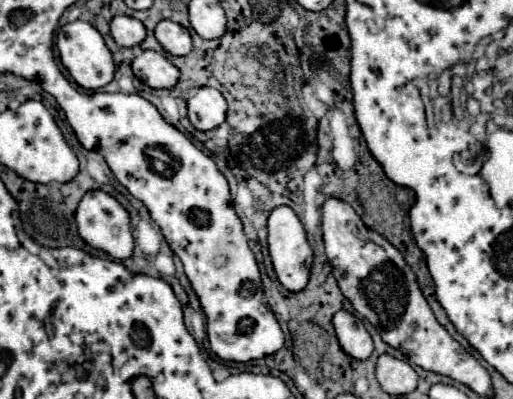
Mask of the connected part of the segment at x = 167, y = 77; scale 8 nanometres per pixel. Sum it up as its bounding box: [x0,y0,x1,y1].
[132,51,180,89]

